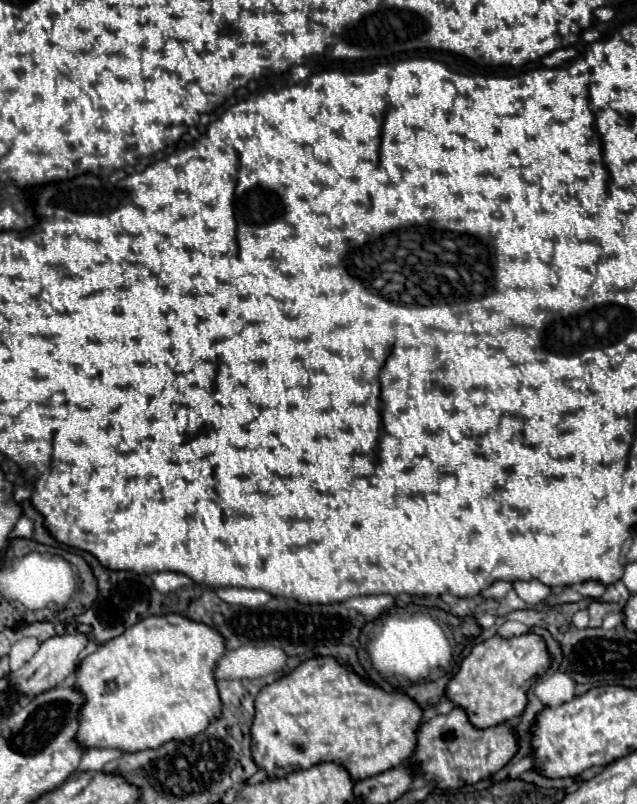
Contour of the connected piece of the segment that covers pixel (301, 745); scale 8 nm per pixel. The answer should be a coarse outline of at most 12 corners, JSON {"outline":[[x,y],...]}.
{"outline":[[334,656],[260,690],[252,756],[354,780],[416,752],[424,710]]}

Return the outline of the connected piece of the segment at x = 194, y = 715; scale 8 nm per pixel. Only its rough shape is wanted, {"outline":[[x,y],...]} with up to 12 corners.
{"outline":[[148,616],[80,662],[80,744],[140,752],[222,712],[216,628]]}

